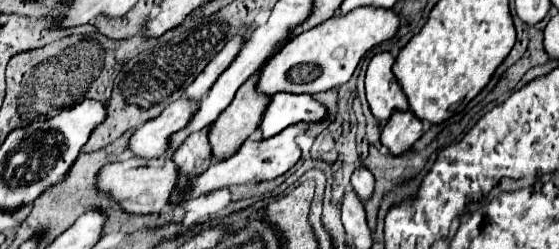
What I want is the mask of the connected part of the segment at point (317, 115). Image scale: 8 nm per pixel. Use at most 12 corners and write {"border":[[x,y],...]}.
{"border":[[275,93],[259,129],[319,123],[327,109],[313,95]]}

